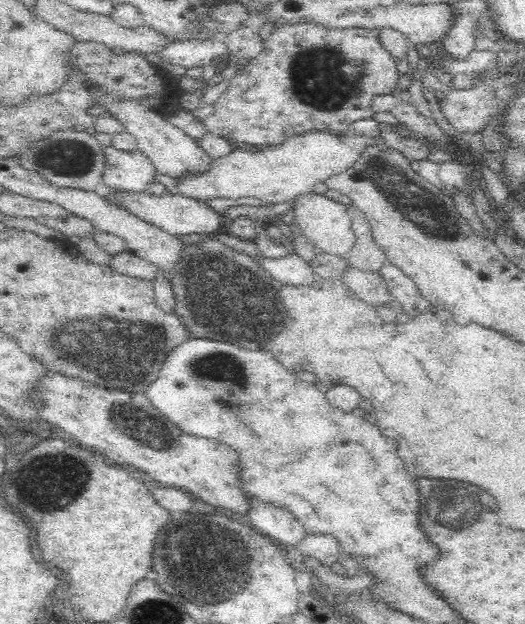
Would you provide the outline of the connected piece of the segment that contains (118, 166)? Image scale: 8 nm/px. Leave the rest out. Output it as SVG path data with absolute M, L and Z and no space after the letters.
M113 145L102 146L105 161L102 180L112 190L143 193L154 182L156 168L139 148L122 151Z

